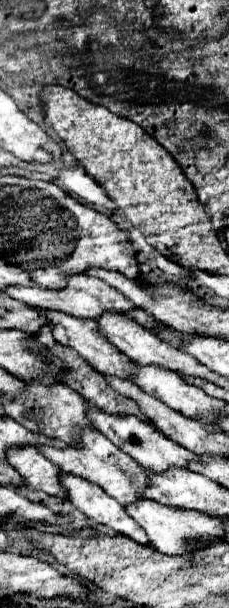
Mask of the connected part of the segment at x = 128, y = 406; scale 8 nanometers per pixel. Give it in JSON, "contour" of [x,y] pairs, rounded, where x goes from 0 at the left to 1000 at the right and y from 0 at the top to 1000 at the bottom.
{"contour":[[[197,536],[197,539],[179,539],[179,549],[162,549],[153,553],[153,559],[162,563],[179,563],[179,566],[197,566],[205,572],[214,572],[214,579],[231,579],[231,582],[249,582],[275,595],[293,595],[301,599],[301,609],[284,609],[275,615],[266,615],[266,622],[275,622],[275,628],[293,632],[293,635],[310,635],[319,641],[336,641],[371,658],[389,658],[389,661],[415,661],[415,668],[432,671],[432,674],[450,674],[450,678],[467,678],[467,681],[511,681],[511,684],[598,684],[598,688],[616,688],[624,694],[659,694],[616,674],[607,674],[607,668],[572,658],[572,655],[555,655],[555,651],[528,651],[520,645],[502,645],[502,641],[485,641],[485,635],[467,632],[467,625],[459,625],[459,618],[441,615],[441,612],[424,612],[389,595],[371,595],[371,589],[354,589],[336,579],[319,579],[319,572],[301,572],[301,569],[266,569],[240,556],[231,556],[231,549],[223,549],[223,536]]]}

